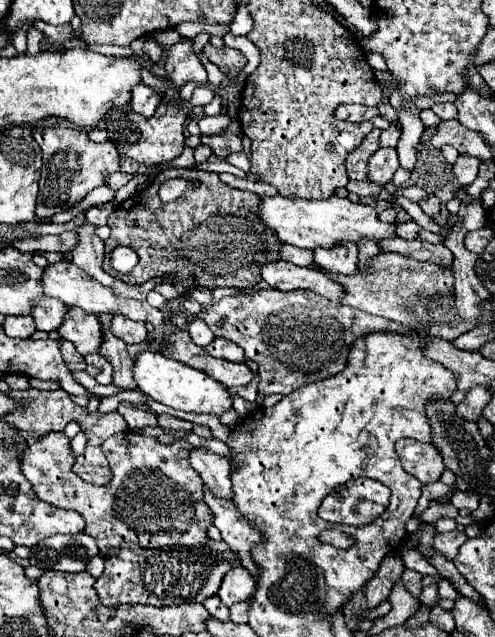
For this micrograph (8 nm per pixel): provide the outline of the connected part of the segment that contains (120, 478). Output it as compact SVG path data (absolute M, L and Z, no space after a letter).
M22 431L22 439L28 443L28 451L22 453L22 473L32 483L34 493L38 493L42 501L54 507L78 511L86 521L84 531L96 539L102 557L118 555L118 547L122 545L122 541L158 549L168 545L192 547L200 545L206 539L206 529L212 525L214 517L210 517L210 509L206 509L204 483L188 463L194 447L186 439L178 439L172 445L164 445L156 437L146 437L136 431L122 431L108 437L102 443L102 451L112 469L112 481L108 485L90 485L72 471L74 451L70 447L70 439L64 433L48 433L46 437L36 439Z

